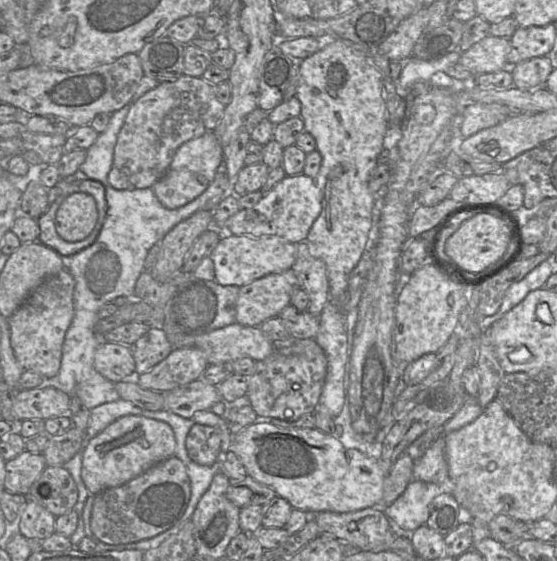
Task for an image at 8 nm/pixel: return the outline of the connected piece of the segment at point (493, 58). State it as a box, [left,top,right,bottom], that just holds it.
[459,34,509,76]

